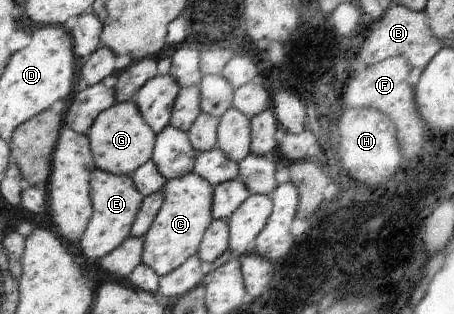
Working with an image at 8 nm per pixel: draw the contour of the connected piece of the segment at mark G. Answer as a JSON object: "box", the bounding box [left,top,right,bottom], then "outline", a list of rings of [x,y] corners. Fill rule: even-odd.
{"box":[87,100,157,175],"outline":[[[132,100],[117,102],[114,106],[101,112],[87,136],[91,143],[91,152],[97,169],[115,175],[132,175],[148,161],[152,161],[157,135],[144,120],[139,106]]]}

